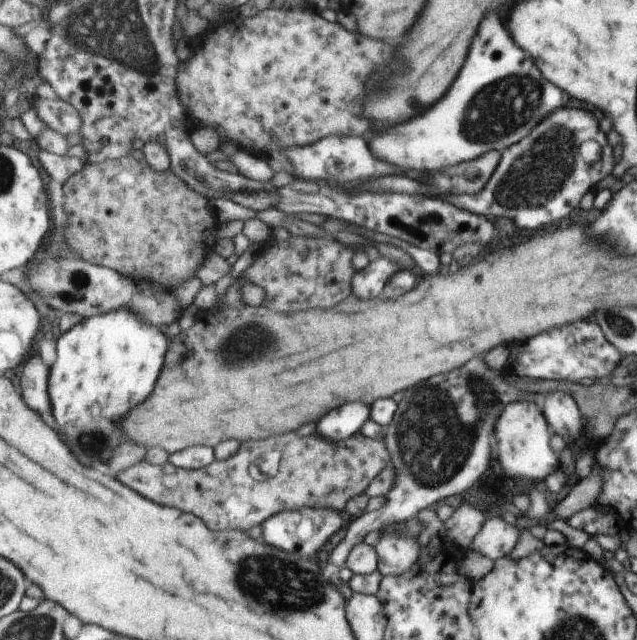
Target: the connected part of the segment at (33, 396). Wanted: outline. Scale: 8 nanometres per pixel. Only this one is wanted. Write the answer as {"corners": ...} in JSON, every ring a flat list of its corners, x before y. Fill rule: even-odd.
{"corners":[[35,351,35,357,27,359,23,365,23,397,35,411,51,411,49,401,49,367]]}

